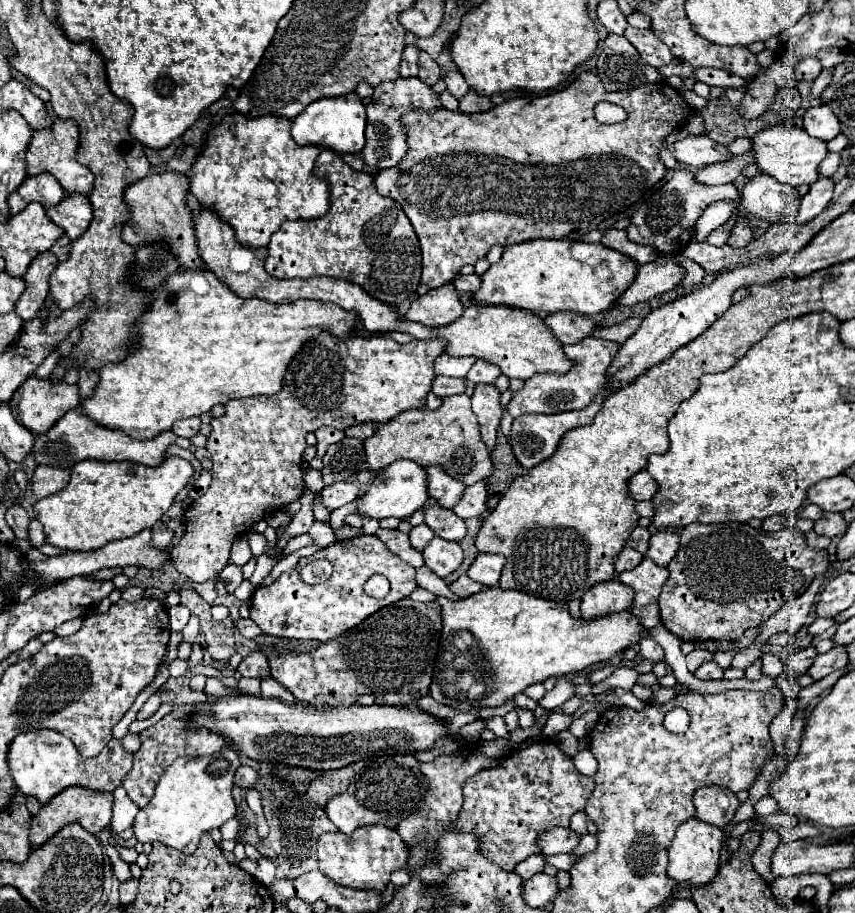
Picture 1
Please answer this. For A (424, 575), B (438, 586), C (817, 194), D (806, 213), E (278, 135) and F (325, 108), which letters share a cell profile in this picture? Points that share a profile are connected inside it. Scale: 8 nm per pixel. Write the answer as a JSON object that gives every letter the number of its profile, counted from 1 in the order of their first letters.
{"A":1,"B":1,"C":2,"D":2,"E":3,"F":4}

